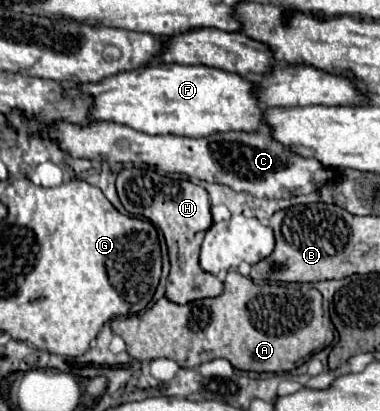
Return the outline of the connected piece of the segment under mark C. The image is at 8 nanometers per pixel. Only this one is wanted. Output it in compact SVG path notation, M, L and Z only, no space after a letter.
M92 121L86 127L72 123L58 123L46 129L46 137L58 139L60 147L72 157L106 159L120 163L148 163L166 173L184 173L190 179L202 179L208 183L222 183L234 191L246 191L266 199L290 199L294 195L306 195L320 189L324 183L336 181L336 171L320 165L318 159L304 159L288 147L280 147L276 139L266 131L258 133L216 133L202 139L178 137L178 135L146 135L126 125Z

